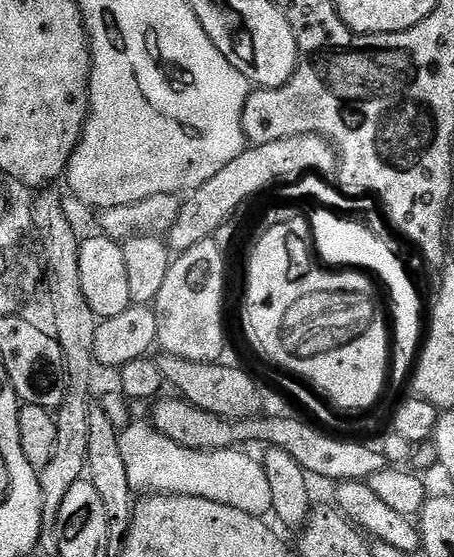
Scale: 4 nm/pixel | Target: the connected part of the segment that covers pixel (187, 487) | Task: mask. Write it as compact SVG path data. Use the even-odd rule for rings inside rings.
M145 420L132 421L120 431L119 439L129 484L136 492L197 496L201 500L229 504L229 508L238 508L240 512L249 512L249 516L258 518L272 513L273 495L269 489L269 476L265 476L262 461L258 457L246 454L246 449L185 448Z

